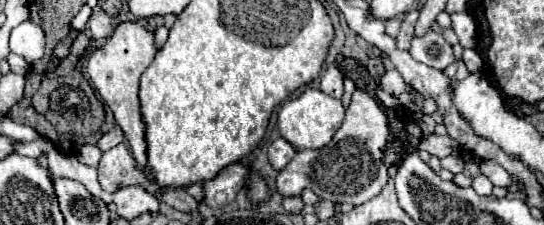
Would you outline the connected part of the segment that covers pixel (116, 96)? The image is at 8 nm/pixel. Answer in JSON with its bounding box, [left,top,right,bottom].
[87,20,155,168]

